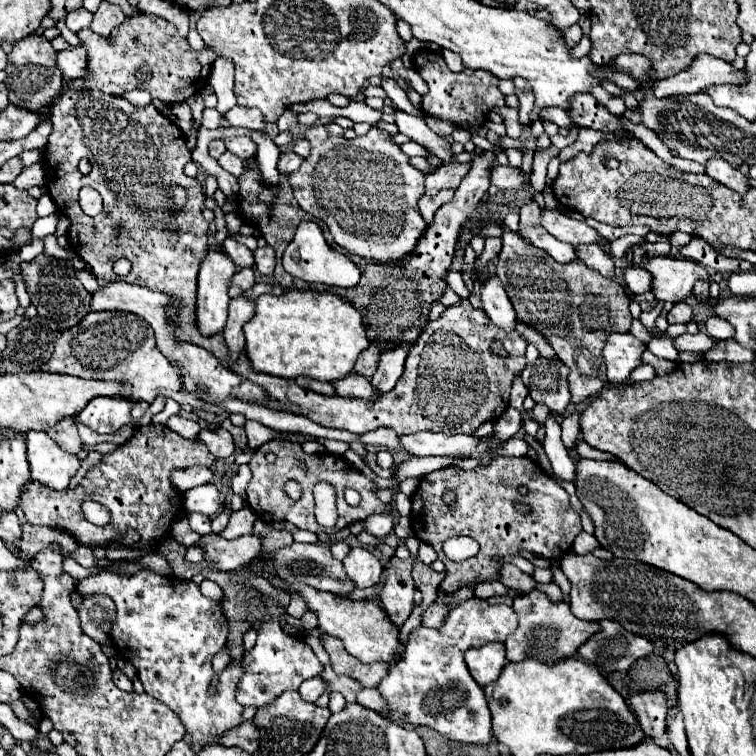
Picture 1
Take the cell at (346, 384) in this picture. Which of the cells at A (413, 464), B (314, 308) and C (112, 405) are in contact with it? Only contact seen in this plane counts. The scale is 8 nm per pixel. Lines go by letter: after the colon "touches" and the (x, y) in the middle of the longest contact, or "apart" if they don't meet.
A: apart
B: touches (343, 376)
C: apart

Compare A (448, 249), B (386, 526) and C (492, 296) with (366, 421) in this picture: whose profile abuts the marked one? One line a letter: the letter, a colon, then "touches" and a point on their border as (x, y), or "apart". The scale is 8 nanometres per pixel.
A: touches (421, 331)
B: apart
C: touches (496, 324)

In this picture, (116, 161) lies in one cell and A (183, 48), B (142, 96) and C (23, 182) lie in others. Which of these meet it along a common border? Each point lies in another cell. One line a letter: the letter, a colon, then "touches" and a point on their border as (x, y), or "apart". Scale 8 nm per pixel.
A: touches (93, 88)
B: touches (134, 104)
C: touches (44, 174)

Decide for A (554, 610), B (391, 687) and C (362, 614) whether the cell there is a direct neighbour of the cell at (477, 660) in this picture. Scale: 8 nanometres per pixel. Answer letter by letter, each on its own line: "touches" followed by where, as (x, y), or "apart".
A: touches (505, 651)
B: touches (466, 663)
C: apart

